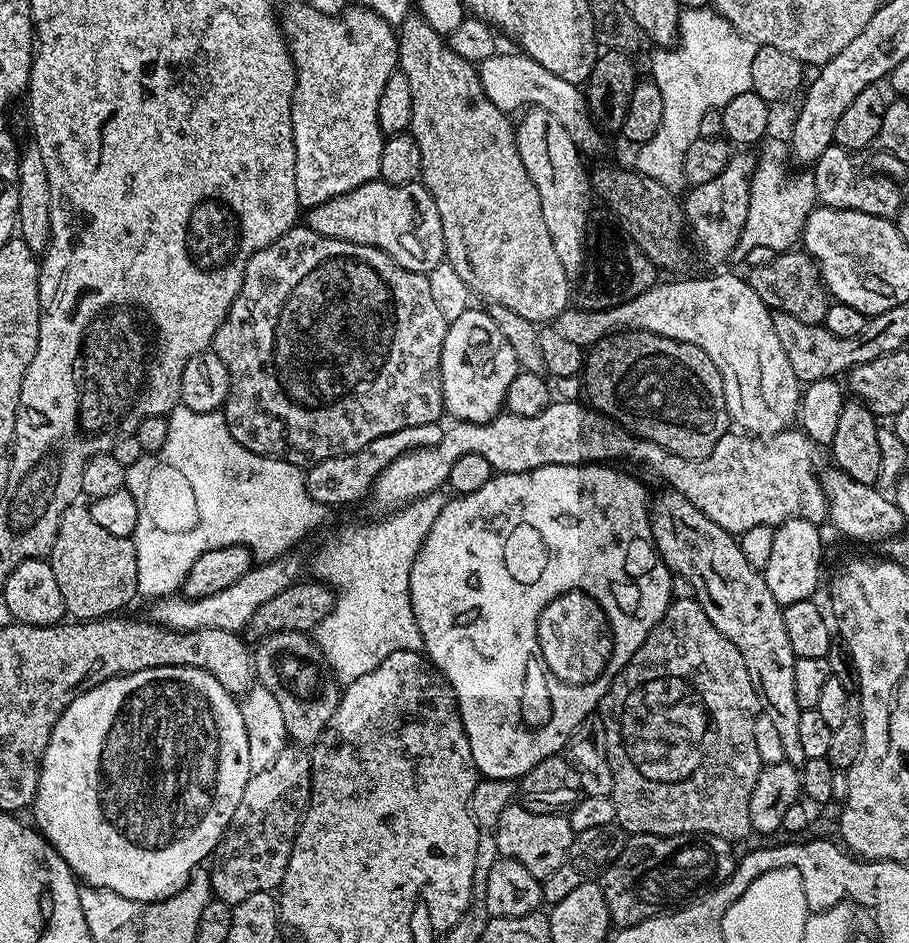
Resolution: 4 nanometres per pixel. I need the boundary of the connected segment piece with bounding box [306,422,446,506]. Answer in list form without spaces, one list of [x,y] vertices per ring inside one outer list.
[[[437,422],[426,426],[403,428],[394,434],[374,438],[374,442],[370,442],[354,454],[326,458],[322,462],[311,465],[306,472],[308,493],[312,495],[316,503],[325,506],[352,504],[355,500],[362,499],[363,496],[365,499],[371,493],[372,484],[378,478],[378,474],[386,470],[390,462],[394,462],[402,454],[413,452],[416,448],[435,448],[437,444],[440,444],[446,431],[445,425],[442,425],[443,423]]]

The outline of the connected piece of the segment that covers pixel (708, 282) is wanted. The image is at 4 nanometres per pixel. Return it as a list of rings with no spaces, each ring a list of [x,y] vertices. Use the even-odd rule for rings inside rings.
[[[743,275],[704,276],[701,280],[672,280],[669,284],[657,282],[638,294],[638,298],[630,298],[630,302],[622,302],[606,310],[569,306],[561,316],[556,317],[554,327],[558,334],[562,334],[562,338],[569,339],[585,350],[602,338],[613,336],[615,332],[653,332],[698,346],[711,358],[714,366],[718,366],[718,374],[722,374],[724,401],[729,417],[735,423],[737,420],[745,433],[757,438],[771,438],[793,427],[800,411],[802,395],[802,382],[794,374],[790,358],[786,358],[778,330],[774,330],[773,315],[773,309],[754,292]]]

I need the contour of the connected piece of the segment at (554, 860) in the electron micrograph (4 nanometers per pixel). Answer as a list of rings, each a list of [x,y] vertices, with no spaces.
[[[519,803],[508,804],[506,810],[502,810],[502,818],[498,818],[496,850],[500,856],[522,862],[522,866],[526,866],[526,870],[530,870],[530,874],[534,874],[542,882],[547,876],[554,874],[554,870],[558,870],[562,862],[566,862],[574,833],[567,815],[557,814],[552,810],[533,810]]]

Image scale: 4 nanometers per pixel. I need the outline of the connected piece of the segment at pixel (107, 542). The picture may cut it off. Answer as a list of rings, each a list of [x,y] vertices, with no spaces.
[[[83,503],[71,504],[62,514],[56,541],[50,553],[54,578],[62,590],[64,611],[73,621],[111,617],[124,608],[138,593],[138,558],[136,547],[127,536],[110,534],[94,518]]]

